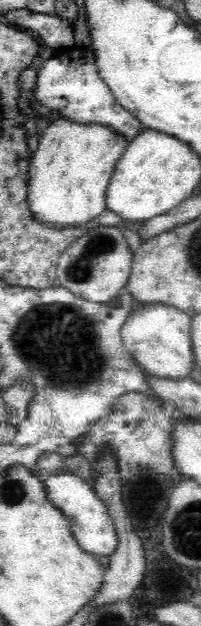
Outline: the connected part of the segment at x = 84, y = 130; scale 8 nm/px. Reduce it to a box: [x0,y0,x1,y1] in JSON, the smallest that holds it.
[28,116,129,224]

